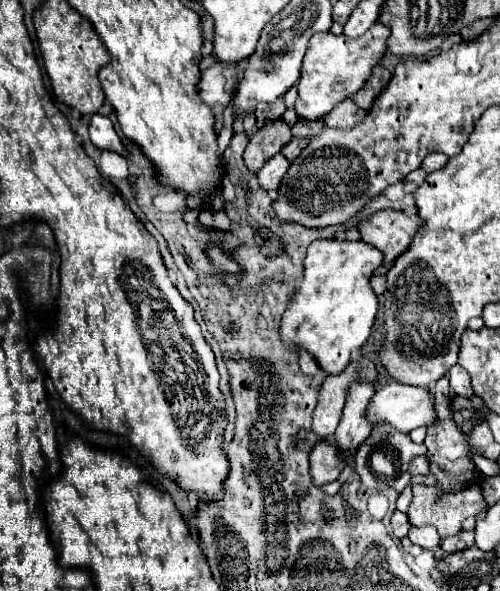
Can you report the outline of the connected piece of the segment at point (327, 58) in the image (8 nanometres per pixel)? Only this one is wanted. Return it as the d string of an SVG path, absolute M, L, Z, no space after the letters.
M376 22L366 34L358 38L348 38L344 34L336 36L332 32L314 34L308 44L308 52L302 64L302 78L298 84L298 100L296 112L304 120L318 120L336 104L356 94L372 76L372 68L382 60L386 52L386 40L390 36L390 28L382 22Z

